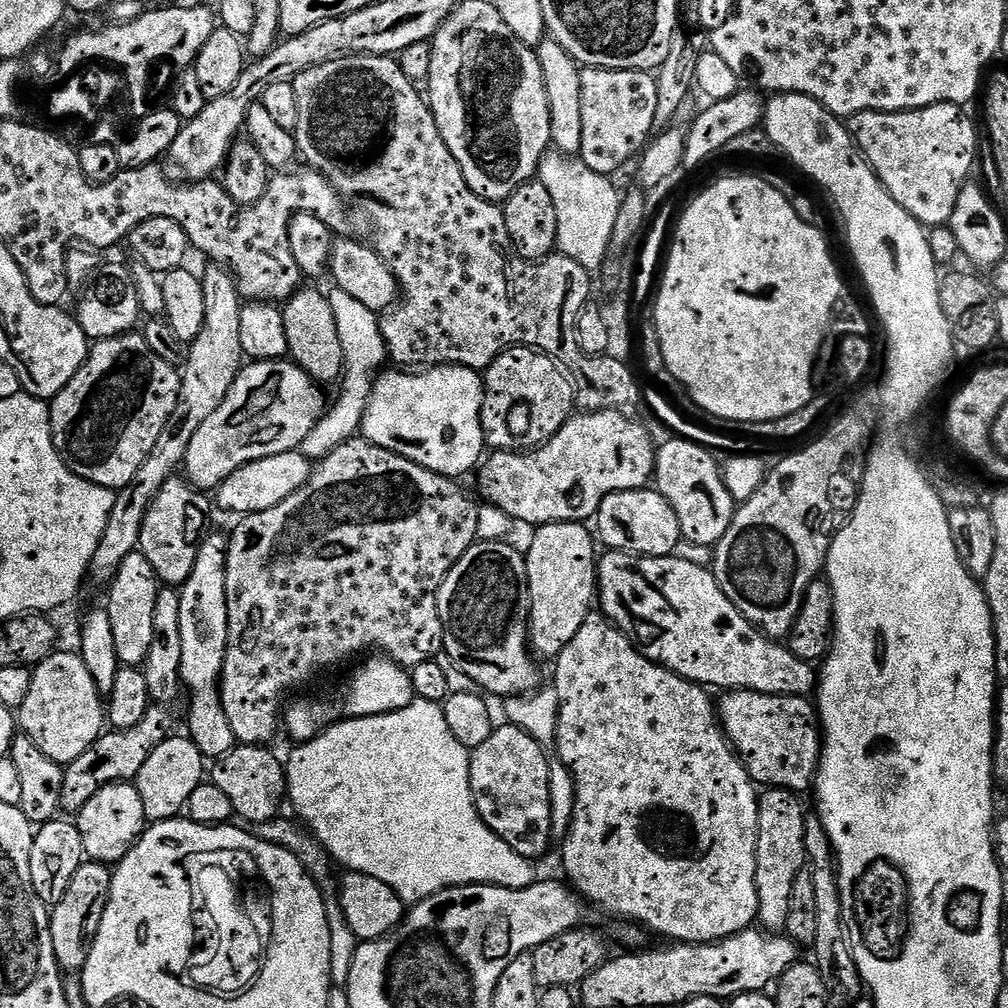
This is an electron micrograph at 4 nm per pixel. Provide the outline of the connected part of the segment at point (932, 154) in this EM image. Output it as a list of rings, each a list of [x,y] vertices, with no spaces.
[[[935,104],[915,108],[912,112],[859,112],[847,117],[846,127],[856,141],[880,185],[912,217],[929,229],[947,225],[954,214],[954,202],[964,185],[969,183],[972,163],[976,160],[976,128],[959,104]]]

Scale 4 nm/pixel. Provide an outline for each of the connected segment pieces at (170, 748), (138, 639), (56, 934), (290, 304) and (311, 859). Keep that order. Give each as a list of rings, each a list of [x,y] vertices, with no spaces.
[[[187,734],[169,736],[166,742],[155,748],[150,758],[146,758],[142,770],[138,770],[134,781],[142,798],[145,821],[177,819],[187,809],[190,794],[194,794],[194,790],[198,790],[198,786],[205,783],[205,780],[206,758],[200,753],[198,746],[194,746],[191,736]]]
[[[139,550],[132,552],[130,558],[123,560],[122,566],[118,566],[118,574],[112,579],[111,584],[107,585],[106,607],[110,614],[110,627],[114,630],[114,647],[118,650],[121,665],[143,665],[145,658],[150,654],[150,646],[154,643],[154,606],[158,602],[160,590],[161,585],[158,583],[154,567],[150,566],[150,562]]]
[[[88,860],[74,870],[74,878],[70,878],[70,887],[62,894],[62,902],[58,902],[50,912],[50,938],[54,942],[54,954],[61,969],[68,974],[79,974],[86,966],[86,958],[90,958],[90,950],[94,938],[98,934],[98,926],[102,926],[102,914],[108,905],[112,889],[113,869],[96,860]]]
[[[307,286],[297,289],[295,295],[285,301],[282,314],[288,351],[293,363],[299,365],[316,383],[337,381],[343,373],[344,355],[338,337],[338,326],[335,325],[334,310],[330,307],[327,295]]]
[[[284,819],[267,820],[255,825],[254,834],[262,842],[280,844],[286,850],[290,850],[290,854],[294,854],[294,858],[298,858],[298,862],[302,862],[302,866],[306,866],[309,874],[316,879],[316,883],[320,886],[320,892],[324,895],[326,918],[330,922],[330,970],[332,971],[332,982],[336,986],[347,985],[350,978],[350,966],[354,966],[354,954],[358,947],[358,941],[354,930],[350,930],[350,926],[346,922],[344,911],[340,909],[337,885],[334,880],[332,884],[331,878],[328,877],[328,867],[333,867],[334,861],[328,855],[328,851],[316,841],[316,837],[305,831],[295,819],[292,819],[293,821]]]

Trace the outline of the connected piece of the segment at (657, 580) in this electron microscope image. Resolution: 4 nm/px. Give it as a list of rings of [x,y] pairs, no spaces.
[[[605,551],[598,560],[598,608],[604,611],[601,612],[603,619],[612,621],[612,623],[639,648],[640,653],[648,660],[653,660],[663,668],[669,668],[672,672],[677,672],[682,678],[692,680],[701,686],[707,686],[709,689],[715,690],[715,688],[720,688],[719,690],[735,690],[737,688],[745,688],[746,690],[761,692],[762,694],[811,697],[814,689],[817,687],[818,672],[809,661],[798,658],[792,653],[791,647],[784,645],[783,648],[783,646],[780,645],[783,643],[777,642],[773,637],[765,636],[760,629],[755,628],[754,625],[741,614],[738,610],[738,606],[734,606],[734,602],[730,602],[730,598],[726,598],[726,594],[722,594],[722,586],[718,586],[718,582],[714,578],[714,574],[711,570],[702,565],[695,565],[694,562],[684,561],[675,554],[671,556],[638,556],[635,552]]]

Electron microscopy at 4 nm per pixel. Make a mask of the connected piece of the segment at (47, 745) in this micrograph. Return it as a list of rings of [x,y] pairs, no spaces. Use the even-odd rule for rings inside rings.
[[[53,651],[32,669],[30,694],[18,710],[18,724],[46,758],[66,766],[86,754],[105,731],[106,704],[98,686],[94,686],[94,678],[90,678],[90,670],[86,670],[86,662],[75,651],[60,651]]]

